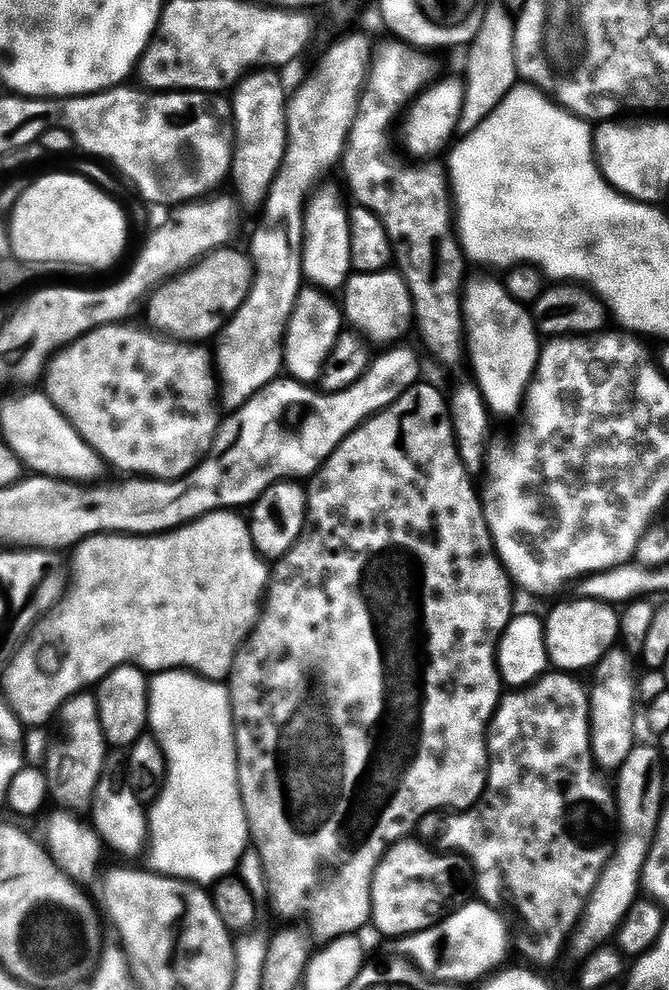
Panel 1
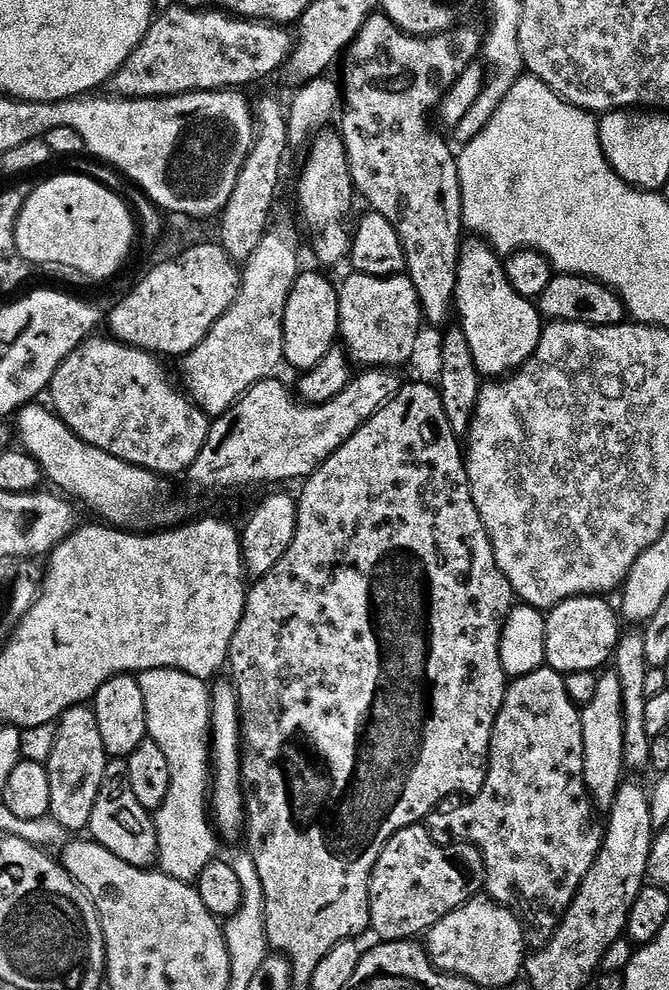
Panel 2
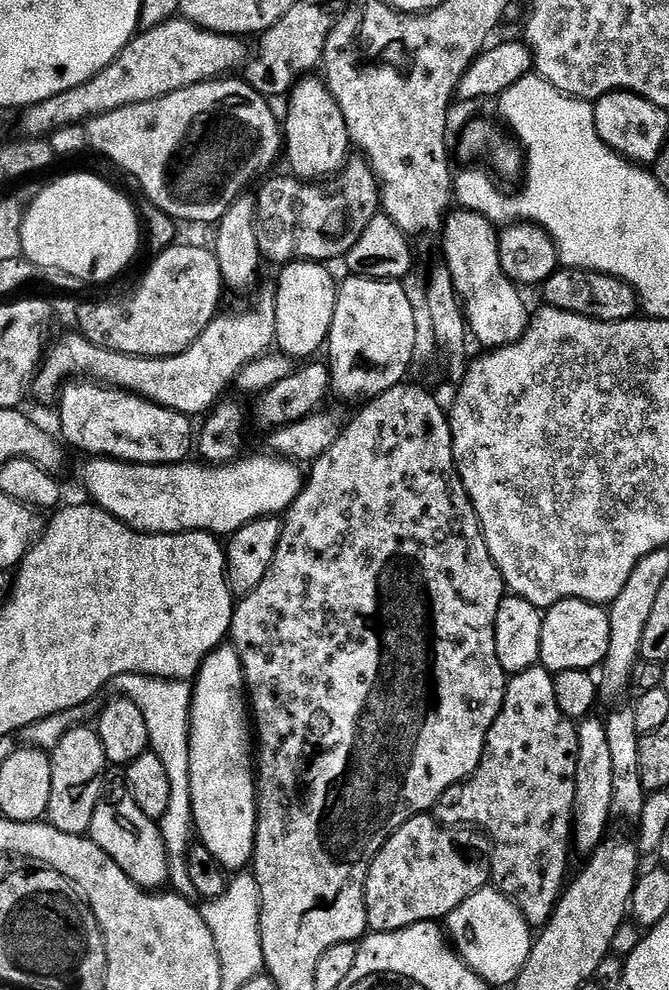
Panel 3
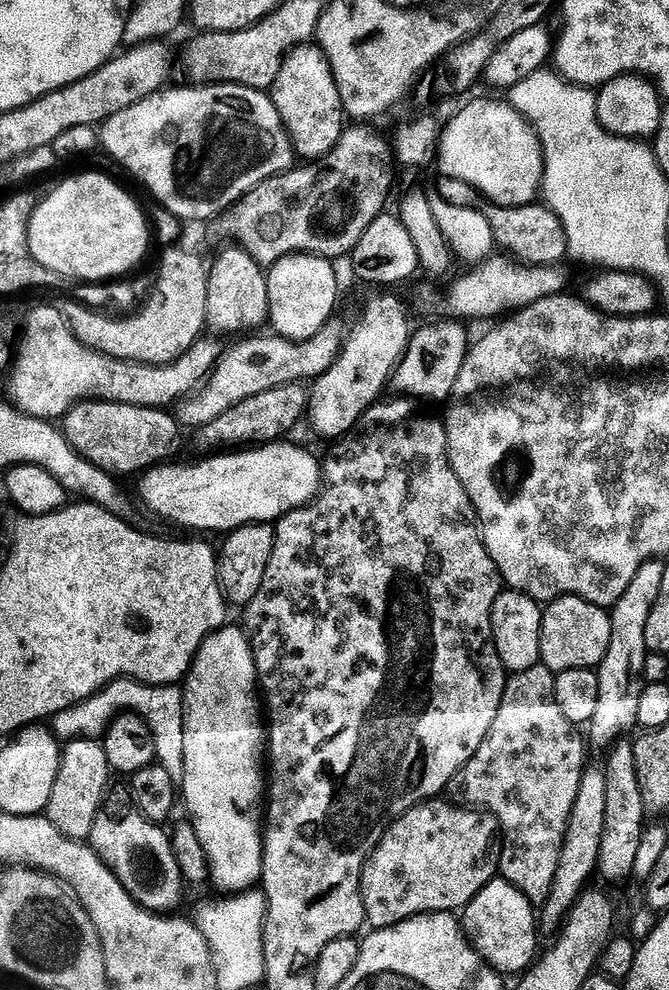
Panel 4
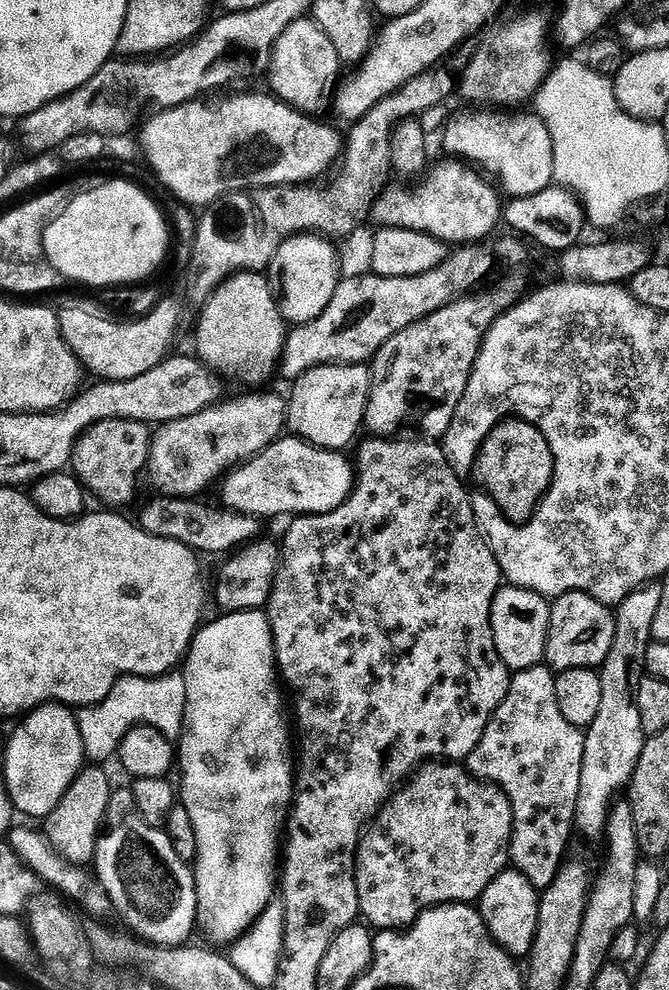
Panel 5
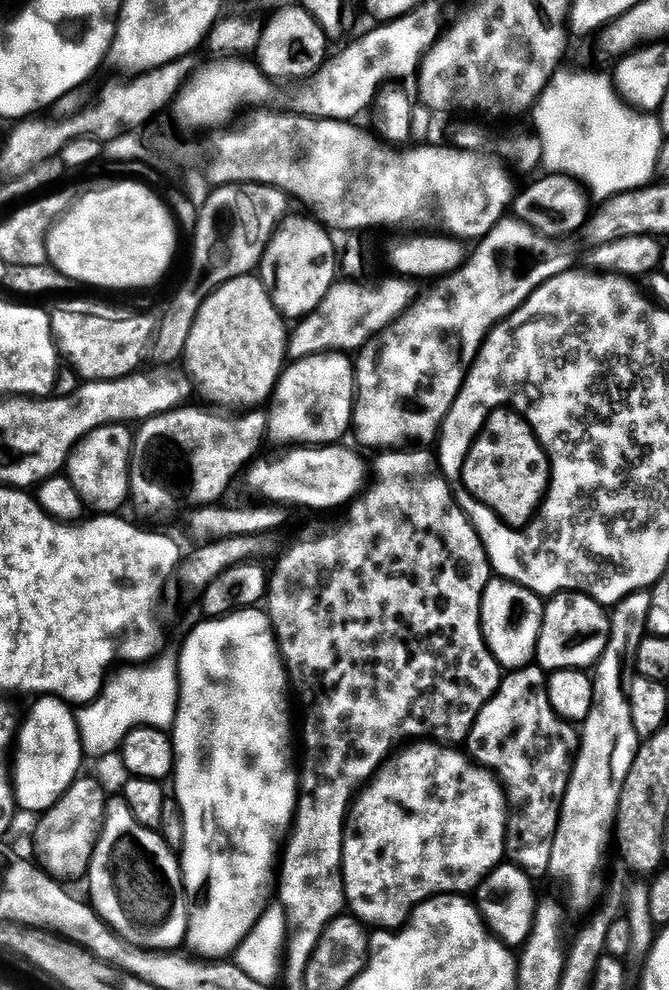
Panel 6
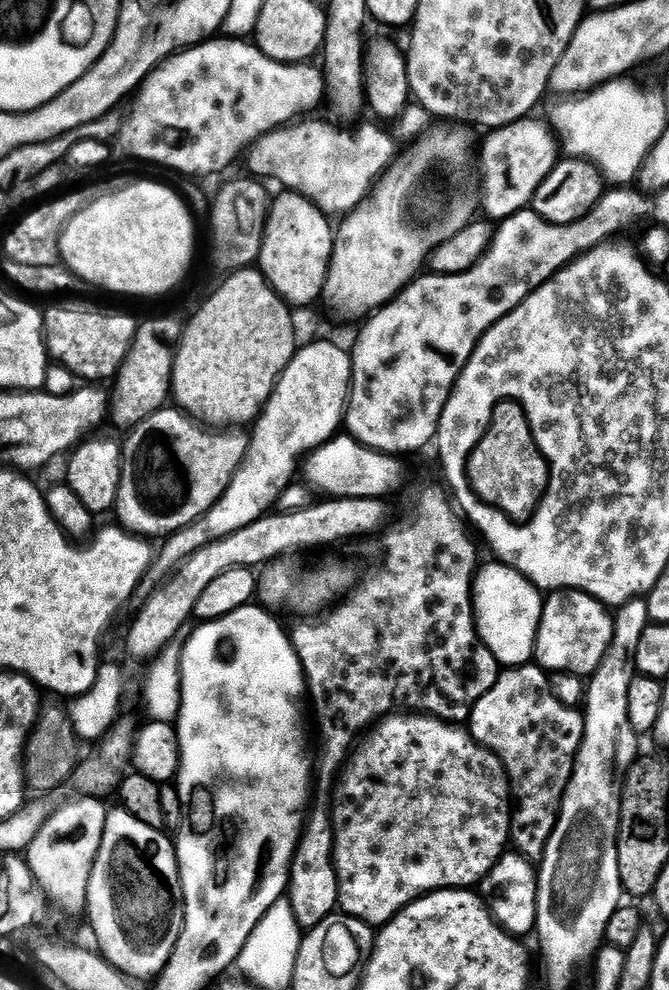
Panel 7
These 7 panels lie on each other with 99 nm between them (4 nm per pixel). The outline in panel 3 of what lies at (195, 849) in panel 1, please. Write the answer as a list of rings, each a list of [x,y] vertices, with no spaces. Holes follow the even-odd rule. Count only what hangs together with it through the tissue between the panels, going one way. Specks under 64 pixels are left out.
[[[128,672],[125,676],[116,676],[110,681],[111,687],[121,696],[129,696],[142,710],[146,718],[146,730],[151,751],[166,766],[172,783],[172,808],[158,821],[160,833],[164,836],[164,845],[170,861],[170,880],[174,885],[184,884],[188,879],[188,861],[190,845],[194,840],[194,821],[192,819],[192,795],[190,794],[190,762],[188,761],[188,735],[192,725],[191,683],[182,680],[161,680],[158,676],[139,676],[137,672]]]

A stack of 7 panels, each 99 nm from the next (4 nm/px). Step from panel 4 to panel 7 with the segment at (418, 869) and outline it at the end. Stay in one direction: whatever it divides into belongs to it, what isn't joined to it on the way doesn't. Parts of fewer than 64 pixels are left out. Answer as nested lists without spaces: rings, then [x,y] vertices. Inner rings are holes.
[[[389,714],[383,717],[355,745],[350,759],[343,765],[342,771],[339,773],[339,776],[341,775],[340,785],[336,788],[336,796],[340,801],[337,802],[336,809],[333,807],[330,812],[334,829],[332,861],[336,863],[338,894],[340,895],[339,911],[343,915],[353,916],[364,924],[373,926],[390,923],[405,906],[412,904],[422,896],[427,896],[429,892],[439,892],[446,888],[468,890],[479,885],[488,875],[488,871],[500,861],[500,857],[505,855],[507,848],[504,847],[509,847],[512,834],[514,797],[508,783],[508,772],[504,769],[504,763],[498,759],[496,753],[490,748],[484,748],[472,737],[471,731],[464,729],[463,732],[460,729],[463,727],[457,726],[455,723],[438,720],[435,716],[427,714],[396,715]]]

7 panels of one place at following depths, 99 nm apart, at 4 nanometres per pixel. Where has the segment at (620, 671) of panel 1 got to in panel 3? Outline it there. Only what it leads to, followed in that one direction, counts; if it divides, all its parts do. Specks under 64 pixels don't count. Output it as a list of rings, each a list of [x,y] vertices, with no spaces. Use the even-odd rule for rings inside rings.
[[[592,714],[579,721],[578,766],[576,767],[576,789],[574,790],[574,825],[575,851],[590,854],[609,835],[608,820],[613,819],[612,799],[614,798],[614,769],[610,759],[609,739],[606,738],[605,721]]]

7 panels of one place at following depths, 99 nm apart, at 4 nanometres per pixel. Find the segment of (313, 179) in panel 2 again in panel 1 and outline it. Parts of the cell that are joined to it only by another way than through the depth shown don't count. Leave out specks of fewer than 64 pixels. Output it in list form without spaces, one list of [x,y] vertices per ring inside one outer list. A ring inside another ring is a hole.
[[[321,187],[304,211],[304,278],[311,287],[325,294],[336,294],[347,284],[354,269],[350,254],[349,209],[344,208],[339,194],[328,187]]]

